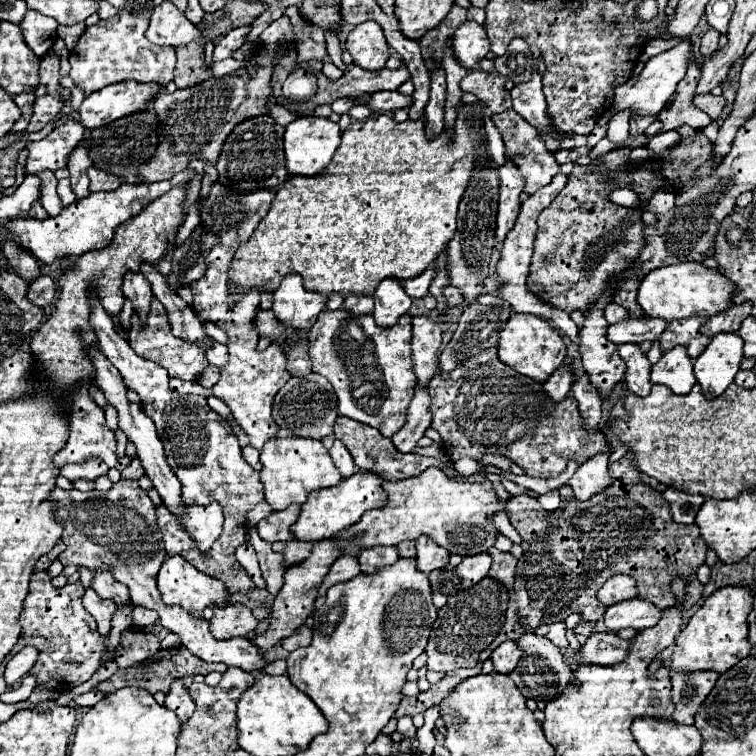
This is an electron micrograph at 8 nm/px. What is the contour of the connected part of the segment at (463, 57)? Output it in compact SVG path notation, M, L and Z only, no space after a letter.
M464 21L452 35L450 49L464 69L472 69L490 51L486 29L476 21Z

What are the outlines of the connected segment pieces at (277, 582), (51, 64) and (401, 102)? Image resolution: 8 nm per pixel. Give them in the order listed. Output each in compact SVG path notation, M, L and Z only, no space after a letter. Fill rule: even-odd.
M256 527L250 529L250 545L256 549L258 553L258 563L262 569L262 577L266 581L266 589L276 595L278 589L282 587L284 581L284 565L282 565L282 555L272 551L272 543L260 539L260 535L256 533Z
M58 39L54 45L56 53L48 53L42 57L40 61L40 85L46 85L48 95L52 97L60 97L62 95L62 85L60 85L60 51L64 49L64 41Z
M376 91L368 97L366 107L372 109L374 113L378 113L378 111L388 113L388 111L396 111L400 107L408 107L410 103L412 103L412 97L404 97L398 91Z

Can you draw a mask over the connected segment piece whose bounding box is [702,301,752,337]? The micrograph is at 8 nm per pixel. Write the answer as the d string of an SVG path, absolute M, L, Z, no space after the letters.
M750 301L740 303L740 305L732 303L726 311L710 317L708 323L702 325L702 333L708 337L714 337L716 333L722 333L722 331L738 331L740 323L750 315L750 311L752 311Z

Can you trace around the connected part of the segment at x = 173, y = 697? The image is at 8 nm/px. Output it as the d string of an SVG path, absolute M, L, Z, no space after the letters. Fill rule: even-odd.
M176 677L172 681L172 687L170 687L170 693L166 695L166 703L164 703L170 711L174 711L180 721L188 721L194 713L194 701L188 693L188 687L184 685L184 679L182 677Z

